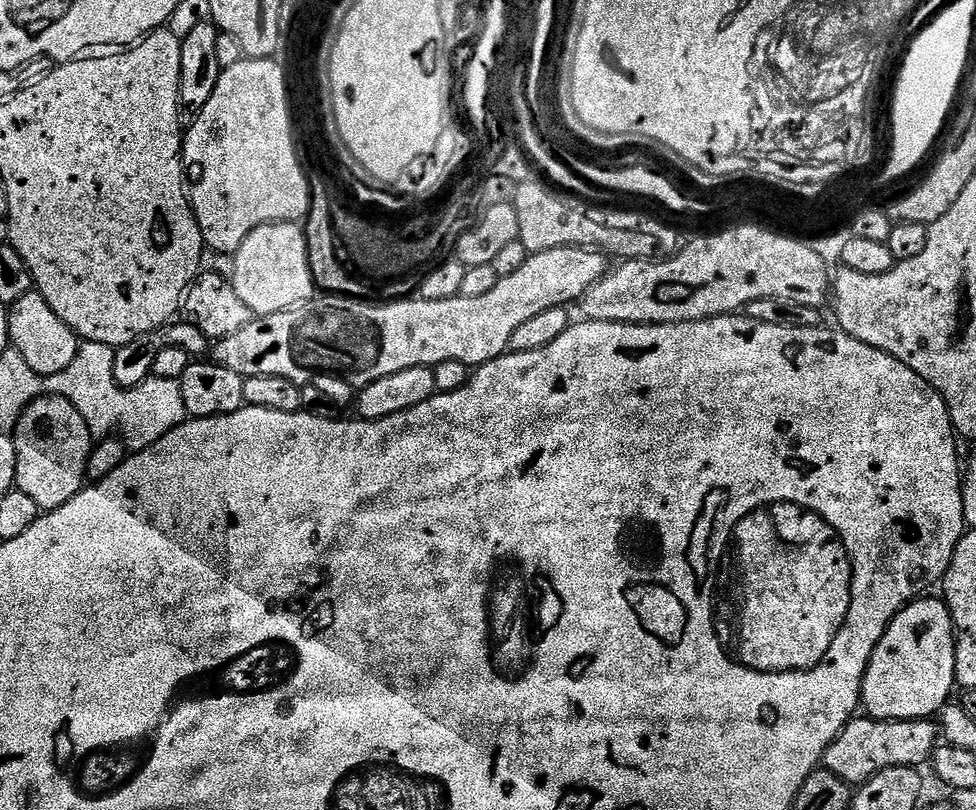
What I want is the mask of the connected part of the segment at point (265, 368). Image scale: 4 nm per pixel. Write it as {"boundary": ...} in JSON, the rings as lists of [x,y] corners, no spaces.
{"boundary":[[[555,248],[534,252],[514,274],[502,276],[494,290],[478,298],[458,295],[445,300],[401,298],[391,302],[369,302],[351,296],[320,294],[299,308],[287,308],[269,316],[256,316],[234,334],[217,339],[210,356],[215,363],[226,366],[226,370],[234,370],[245,378],[281,376],[294,381],[301,379],[300,368],[333,372],[344,380],[367,382],[386,378],[386,374],[398,374],[398,370],[432,368],[438,362],[451,360],[479,366],[504,355],[514,330],[518,330],[518,326],[530,318],[542,314],[542,310],[572,306],[575,300],[576,303],[583,301],[590,286],[594,286],[610,270],[608,260],[605,253],[595,248]]]}

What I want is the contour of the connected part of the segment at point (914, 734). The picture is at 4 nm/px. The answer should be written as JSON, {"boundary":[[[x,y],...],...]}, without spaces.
{"boundary":[[[853,718],[845,724],[838,738],[826,750],[822,764],[848,784],[865,784],[874,774],[887,768],[914,768],[927,765],[938,747],[938,728],[927,720],[873,720]]]}

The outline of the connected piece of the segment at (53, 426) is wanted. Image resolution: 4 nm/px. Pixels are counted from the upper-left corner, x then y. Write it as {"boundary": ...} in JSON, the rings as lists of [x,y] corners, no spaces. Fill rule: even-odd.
{"boundary":[[[45,394],[30,402],[15,426],[14,439],[18,454],[16,487],[30,494],[41,510],[52,512],[58,506],[66,506],[85,487],[94,438],[72,400]]]}

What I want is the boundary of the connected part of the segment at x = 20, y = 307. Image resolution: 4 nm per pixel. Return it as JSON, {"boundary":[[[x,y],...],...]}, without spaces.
{"boundary":[[[33,290],[22,294],[18,302],[10,305],[8,317],[11,347],[18,354],[22,354],[22,358],[26,358],[30,370],[45,377],[71,369],[74,358],[80,353],[82,341],[66,322],[62,322],[62,318],[58,318],[58,314],[54,314],[54,310],[48,305],[46,298],[42,298],[40,292]]]}

